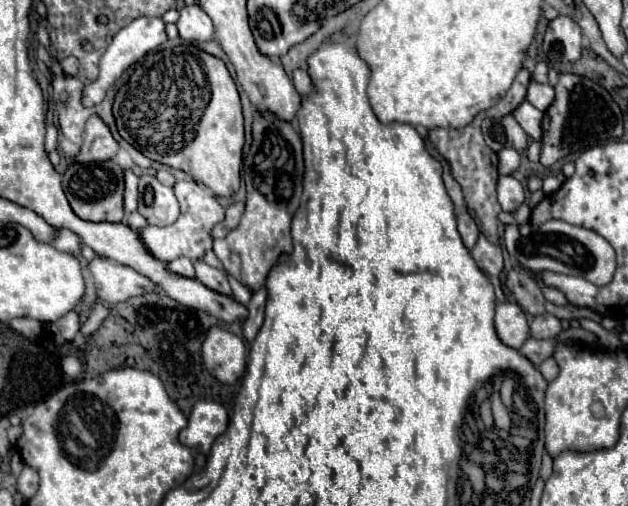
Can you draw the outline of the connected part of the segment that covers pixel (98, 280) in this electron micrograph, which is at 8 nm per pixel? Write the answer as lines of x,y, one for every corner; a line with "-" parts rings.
95,256
87,268
93,274
97,298
107,304
117,304
131,296
143,296
145,292
155,290
155,284
133,268
101,256

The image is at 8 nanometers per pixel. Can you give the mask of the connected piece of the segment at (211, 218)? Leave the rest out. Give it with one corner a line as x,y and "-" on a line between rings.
179,180
175,184
175,196
181,204
181,214
179,214
177,222
165,226
165,228
147,226
139,234
145,240
145,246
149,248
149,252
153,252
153,256
157,256
159,260
171,262
177,256
185,256
189,260
199,260
211,248
211,242
213,242
211,230
215,224
219,224
225,218
225,208
215,200
215,196
211,194
211,190
207,186
203,186
195,180

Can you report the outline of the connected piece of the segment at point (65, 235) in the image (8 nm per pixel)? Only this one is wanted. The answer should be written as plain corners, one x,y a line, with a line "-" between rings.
59,230
59,236
57,240
53,242
53,246
59,250
59,252
67,252
67,254
73,254
75,258
81,256
81,242
79,242
79,236
71,230

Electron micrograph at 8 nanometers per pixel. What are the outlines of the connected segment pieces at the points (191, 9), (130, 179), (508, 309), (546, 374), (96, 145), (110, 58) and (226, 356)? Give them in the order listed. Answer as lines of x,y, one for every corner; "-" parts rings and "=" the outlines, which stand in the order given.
199,4
181,8
177,28
179,28
179,36
189,42
205,42
213,38
211,18
=
125,172
125,214
137,210
137,176
135,172
=
515,302
497,304
495,330
505,346
519,350
521,344
529,338
529,324
521,306
=
549,358
549,360
541,362
541,364
537,366
537,370
539,370
541,374
543,374
543,378
545,378
547,382
555,380
555,378
557,378
557,374
559,374
559,368
557,368
557,362
555,362
553,358
=
91,116
85,124
83,144
75,156
75,162
97,162
109,160
117,154
119,144
113,140
109,128
103,124
99,116
=
139,16
135,18
131,24
127,24
125,28
121,28
115,36
113,36
113,42
109,44
107,52
101,56
101,64
99,64
99,78
95,82
89,82
85,86
85,92
83,92
83,104
85,106
95,106
99,104
103,98
105,98
105,92
115,84
115,80
133,64
137,62
139,58
145,56
145,52
161,46
163,42
167,40
167,34
165,34
165,22
161,18
147,18
147,16
=
211,326
203,340
203,362
207,370
225,384
233,384
245,370
245,344
239,336

